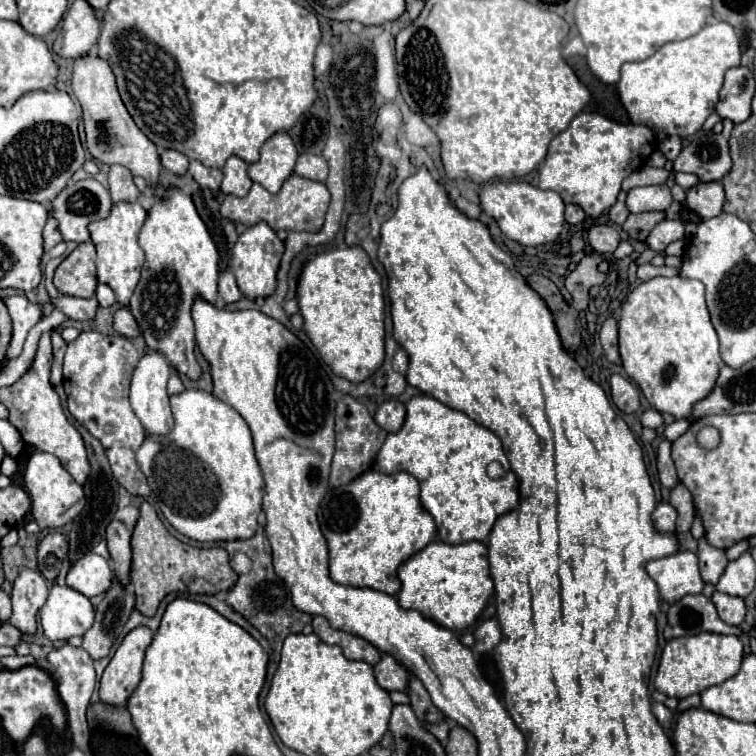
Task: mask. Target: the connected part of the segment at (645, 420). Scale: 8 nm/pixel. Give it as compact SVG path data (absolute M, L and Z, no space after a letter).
M645 410L641 414L641 424L647 426L647 428L659 428L663 424L663 418L657 410Z

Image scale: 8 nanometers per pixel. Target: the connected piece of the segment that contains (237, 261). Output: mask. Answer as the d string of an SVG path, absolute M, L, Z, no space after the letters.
M259 222L255 226L247 228L239 236L237 244L233 246L229 270L235 274L237 286L247 298L251 298L251 300L267 298L277 290L277 272L279 272L283 252L285 252L285 244L279 240L275 230L265 222Z

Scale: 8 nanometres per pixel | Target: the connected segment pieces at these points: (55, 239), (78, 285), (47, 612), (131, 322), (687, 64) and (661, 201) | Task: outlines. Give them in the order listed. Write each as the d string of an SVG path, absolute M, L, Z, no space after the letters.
M57 218L47 220L47 226L43 230L43 240L45 240L45 252L49 252L55 244L59 244L63 240L61 232L57 230Z
M93 242L79 244L55 270L53 278L59 292L79 298L91 298L97 288L95 246Z
M55 584L39 610L39 618L49 640L69 640L71 636L83 636L91 628L95 610L81 592Z
M119 308L113 316L113 328L125 336L125 338L137 338L139 336L139 326L133 318L133 314L127 308Z
M727 22L707 24L691 38L667 42L643 62L623 64L621 80L617 82L619 100L633 124L687 138L695 134L715 110L725 72L740 64L741 44L733 26Z
M667 184L641 186L627 192L627 208L633 214L651 212L651 210L667 210L671 204L671 192Z

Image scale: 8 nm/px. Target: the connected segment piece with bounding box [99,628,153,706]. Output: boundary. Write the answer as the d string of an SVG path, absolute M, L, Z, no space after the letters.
M149 628L131 630L101 676L99 696L105 704L125 706L141 680L145 650L153 640Z

